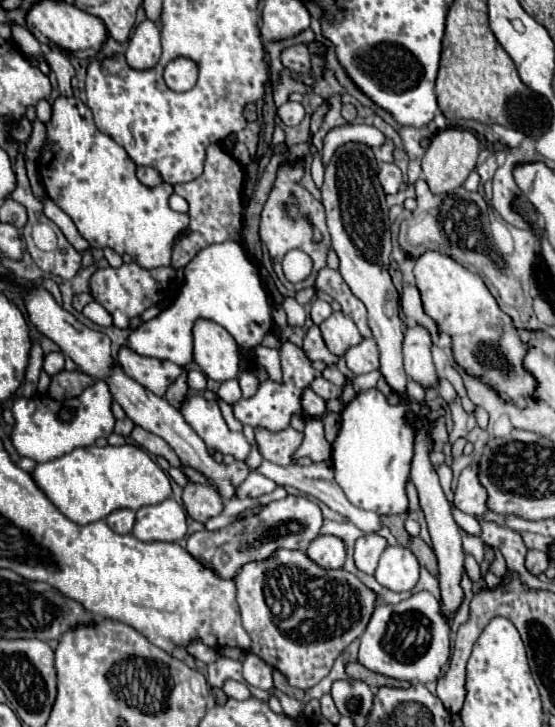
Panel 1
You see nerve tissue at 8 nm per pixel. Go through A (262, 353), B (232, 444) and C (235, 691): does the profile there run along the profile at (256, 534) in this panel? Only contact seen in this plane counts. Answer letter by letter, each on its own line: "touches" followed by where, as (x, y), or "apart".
A: apart
B: apart
C: apart

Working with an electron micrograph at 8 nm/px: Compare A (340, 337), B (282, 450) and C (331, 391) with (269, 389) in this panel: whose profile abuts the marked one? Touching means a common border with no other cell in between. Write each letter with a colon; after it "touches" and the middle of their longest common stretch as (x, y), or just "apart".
A: apart
B: touches (272, 431)
C: touches (313, 380)

